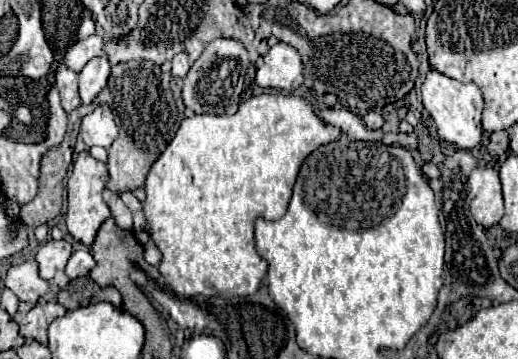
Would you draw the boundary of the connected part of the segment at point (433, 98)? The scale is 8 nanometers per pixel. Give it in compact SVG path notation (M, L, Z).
M431 70L421 86L421 96L423 96L423 106L425 110L431 114L435 126L437 126L437 134L445 140L455 144L457 148L463 150L471 150L481 142L481 112L483 112L483 96L479 92L479 88L469 82L457 82L437 70Z

